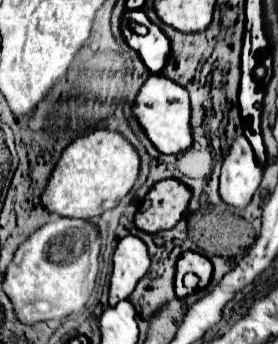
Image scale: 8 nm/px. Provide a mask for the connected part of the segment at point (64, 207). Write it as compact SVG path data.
M109 128L95 130L93 134L73 140L65 148L63 156L53 168L53 174L47 182L41 200L49 212L91 220L93 216L99 216L105 210L115 208L121 202L121 198L129 194L129 190L135 186L139 178L139 170L139 152L129 140L125 140L121 132Z

